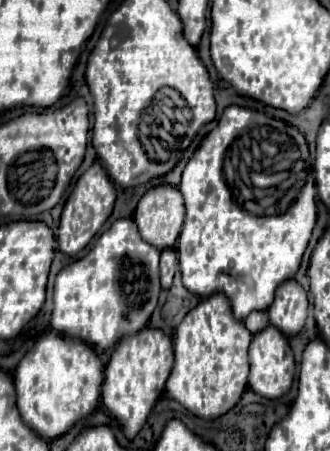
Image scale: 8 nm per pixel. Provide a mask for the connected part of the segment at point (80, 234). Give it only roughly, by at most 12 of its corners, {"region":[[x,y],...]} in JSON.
{"region":[[100,162],[64,202],[58,248],[76,256],[114,208],[114,182]]}

